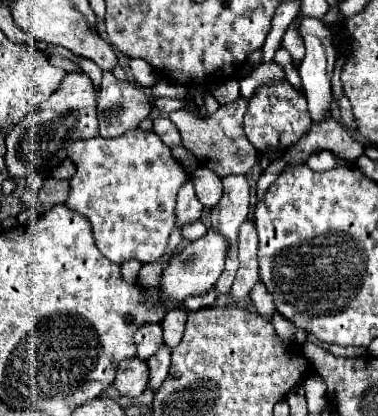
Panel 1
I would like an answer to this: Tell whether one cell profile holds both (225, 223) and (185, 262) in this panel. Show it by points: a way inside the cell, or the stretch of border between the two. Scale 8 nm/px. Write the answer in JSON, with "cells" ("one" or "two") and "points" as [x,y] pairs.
{"cells":"two","points":[[211,228],[215,228],[218,233],[224,235],[229,243],[229,253],[225,262],[224,272],[220,275],[215,288]]}

